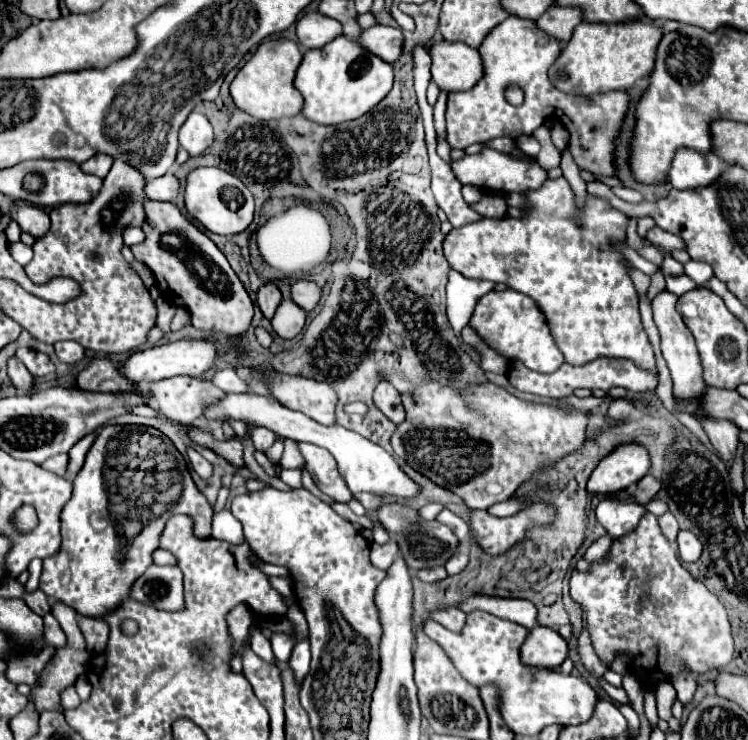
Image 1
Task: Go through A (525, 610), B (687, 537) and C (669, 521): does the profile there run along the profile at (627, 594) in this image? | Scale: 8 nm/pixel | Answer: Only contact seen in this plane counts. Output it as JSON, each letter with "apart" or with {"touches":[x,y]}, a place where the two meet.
{"A":"apart","B":{"touches":[677,554]},"C":{"touches":[662,533]}}

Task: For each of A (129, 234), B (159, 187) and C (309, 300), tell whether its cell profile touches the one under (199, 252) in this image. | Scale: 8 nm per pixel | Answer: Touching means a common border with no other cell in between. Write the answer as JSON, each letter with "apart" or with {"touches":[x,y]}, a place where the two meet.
{"A":{"touches":[144,237]},"B":{"touches":[161,200]},"C":"apart"}

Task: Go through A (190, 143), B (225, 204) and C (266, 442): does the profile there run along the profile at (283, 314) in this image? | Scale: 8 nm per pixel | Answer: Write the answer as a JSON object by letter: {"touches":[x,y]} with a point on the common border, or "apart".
{"A":"apart","B":"apart","C":"apart"}

